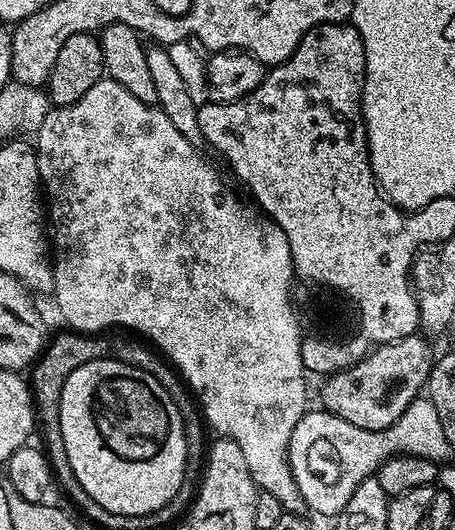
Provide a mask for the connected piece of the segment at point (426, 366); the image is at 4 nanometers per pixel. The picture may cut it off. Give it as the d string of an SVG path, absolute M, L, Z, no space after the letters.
M413 335L365 352L355 365L333 373L325 380L328 382L320 389L319 404L356 427L370 431L390 427L406 411L411 401L421 396L428 384L434 353L428 350L423 339L423 336Z

